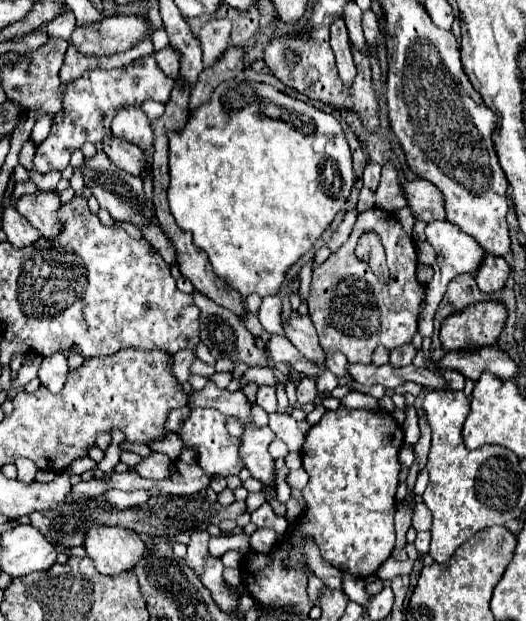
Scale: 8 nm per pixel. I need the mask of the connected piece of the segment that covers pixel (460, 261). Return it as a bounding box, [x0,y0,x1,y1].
[418,220,486,338]

